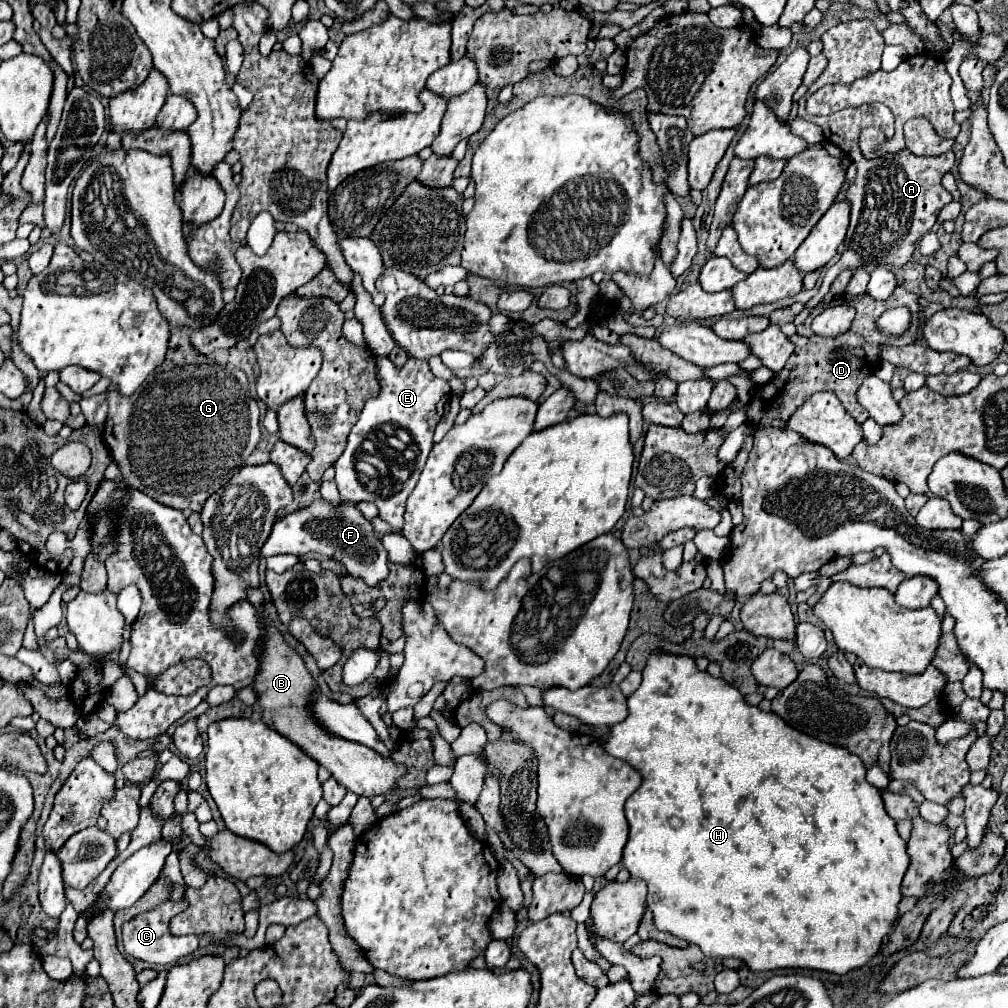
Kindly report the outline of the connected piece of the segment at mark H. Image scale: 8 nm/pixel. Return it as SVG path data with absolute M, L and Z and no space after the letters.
M666 651L650 653L642 671L642 683L628 697L628 717L610 727L602 737L602 747L608 755L628 761L628 765L642 775L640 787L626 801L630 835L622 863L634 879L646 881L654 927L698 945L706 957L744 959L752 971L802 967L844 975L850 969L862 967L880 949L882 937L892 931L898 917L898 903L902 899L900 883L908 869L908 853L904 839L896 831L896 823L888 819L888 813L884 811L880 791L864 779L866 769L860 763L860 757L852 755L844 747L836 747L796 731L778 719L776 713L766 713L748 705L736 687L726 683L722 677L712 677L708 671L700 671L692 657L672 655Z

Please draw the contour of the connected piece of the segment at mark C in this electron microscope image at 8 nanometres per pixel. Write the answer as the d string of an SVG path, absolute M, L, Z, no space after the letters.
M166 899L156 909L148 911L148 913L142 913L142 915L136 915L128 923L124 923L124 927L122 927L122 941L124 941L126 953L136 957L136 959L154 963L154 965L166 965L166 963L176 963L178 957L184 957L184 955L190 955L192 951L196 951L198 949L198 939L196 937L194 939L192 937L176 937L176 935L172 935L168 931L170 919L174 915L178 915L180 911L184 911L186 905L188 905L186 899L182 899L182 901Z

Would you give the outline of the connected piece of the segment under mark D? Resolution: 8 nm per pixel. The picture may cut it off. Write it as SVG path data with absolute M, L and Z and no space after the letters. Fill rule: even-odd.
M896 287L894 295L888 299L888 301L876 301L864 293L864 295L854 295L850 297L850 303L852 307L856 307L856 317L852 321L852 327L840 335L840 337L834 337L834 339L824 339L824 337L818 337L812 333L810 329L810 323L814 319L814 313L802 323L798 325L798 333L800 335L806 335L810 337L810 343L804 347L804 349L796 349L786 367L776 373L776 377L762 385L758 393L752 395L752 401L750 401L750 407L748 407L748 423L752 425L754 431L758 431L760 427L766 427L766 425L778 425L778 427L786 427L788 419L790 419L790 413L800 407L800 403L804 403L810 395L814 395L816 391L834 391L838 395L838 399L842 401L842 405L846 407L846 411L858 421L858 423L864 423L868 419L868 411L864 411L864 407L858 405L856 401L856 391L862 383L862 379L866 375L872 375L878 367L878 355L880 355L880 345L884 343L894 343L894 339L886 337L884 333L880 333L880 329L876 327L876 319L886 311L890 309L892 305L896 303L896 307L907 307L911 313L911 324L904 335L900 335L896 339L898 345L906 345L906 343L912 343L914 339L920 335L919 329L921 326L919 320L919 305L918 297L914 293L908 293L906 289L902 287Z

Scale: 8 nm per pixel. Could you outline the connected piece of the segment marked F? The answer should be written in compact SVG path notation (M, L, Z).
M318 499L302 511L276 519L270 537L262 545L262 557L282 555L282 553L292 553L292 555L324 553L328 557L334 557L338 563L342 563L348 569L348 573L362 577L368 585L376 585L388 575L388 565L386 565L388 557L380 543L380 537L372 531L370 521L364 519L362 513L348 503L340 507L332 507L324 499Z

